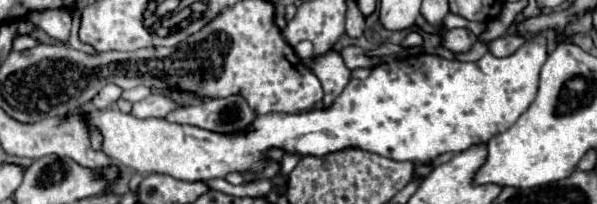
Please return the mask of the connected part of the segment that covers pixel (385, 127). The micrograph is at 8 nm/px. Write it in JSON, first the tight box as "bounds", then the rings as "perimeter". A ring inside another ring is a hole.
{"bounds":[87,35,547,181],"perimeter":[[[535,35],[535,37],[527,39],[523,47],[519,47],[515,53],[511,53],[507,57],[495,57],[493,53],[485,53],[475,63],[461,63],[457,59],[445,59],[445,57],[435,55],[435,53],[421,53],[421,55],[413,55],[413,57],[405,57],[405,59],[391,59],[391,61],[385,61],[385,63],[379,63],[377,67],[373,67],[371,75],[367,79],[363,79],[363,81],[361,79],[351,79],[349,85],[345,87],[345,91],[335,99],[335,103],[331,107],[303,111],[303,113],[295,113],[295,115],[289,115],[289,113],[259,115],[259,117],[255,117],[255,123],[251,123],[251,127],[247,127],[247,133],[243,133],[243,135],[219,135],[215,131],[203,131],[201,127],[183,127],[183,125],[177,125],[177,123],[169,123],[165,119],[137,119],[133,115],[127,115],[127,113],[121,113],[121,111],[115,111],[115,109],[107,109],[107,111],[89,109],[87,111],[87,127],[97,129],[103,135],[101,151],[107,157],[117,159],[123,167],[129,167],[129,169],[133,169],[133,171],[137,171],[141,175],[145,175],[145,173],[163,173],[163,175],[171,175],[171,177],[181,179],[181,181],[209,181],[209,179],[225,177],[225,175],[229,175],[233,171],[237,171],[237,173],[245,173],[245,171],[261,173],[271,163],[271,159],[267,157],[269,149],[281,149],[283,153],[307,157],[307,155],[329,155],[331,151],[343,151],[347,147],[359,147],[363,151],[371,151],[371,153],[395,159],[395,161],[427,163],[427,161],[433,161],[435,157],[439,157],[443,153],[461,153],[461,151],[467,151],[469,147],[479,145],[479,143],[487,143],[493,135],[507,131],[519,119],[519,115],[523,111],[527,111],[527,107],[533,103],[533,99],[537,95],[537,85],[539,85],[539,71],[541,71],[545,59],[547,59],[547,41],[545,41],[543,35]]]}

